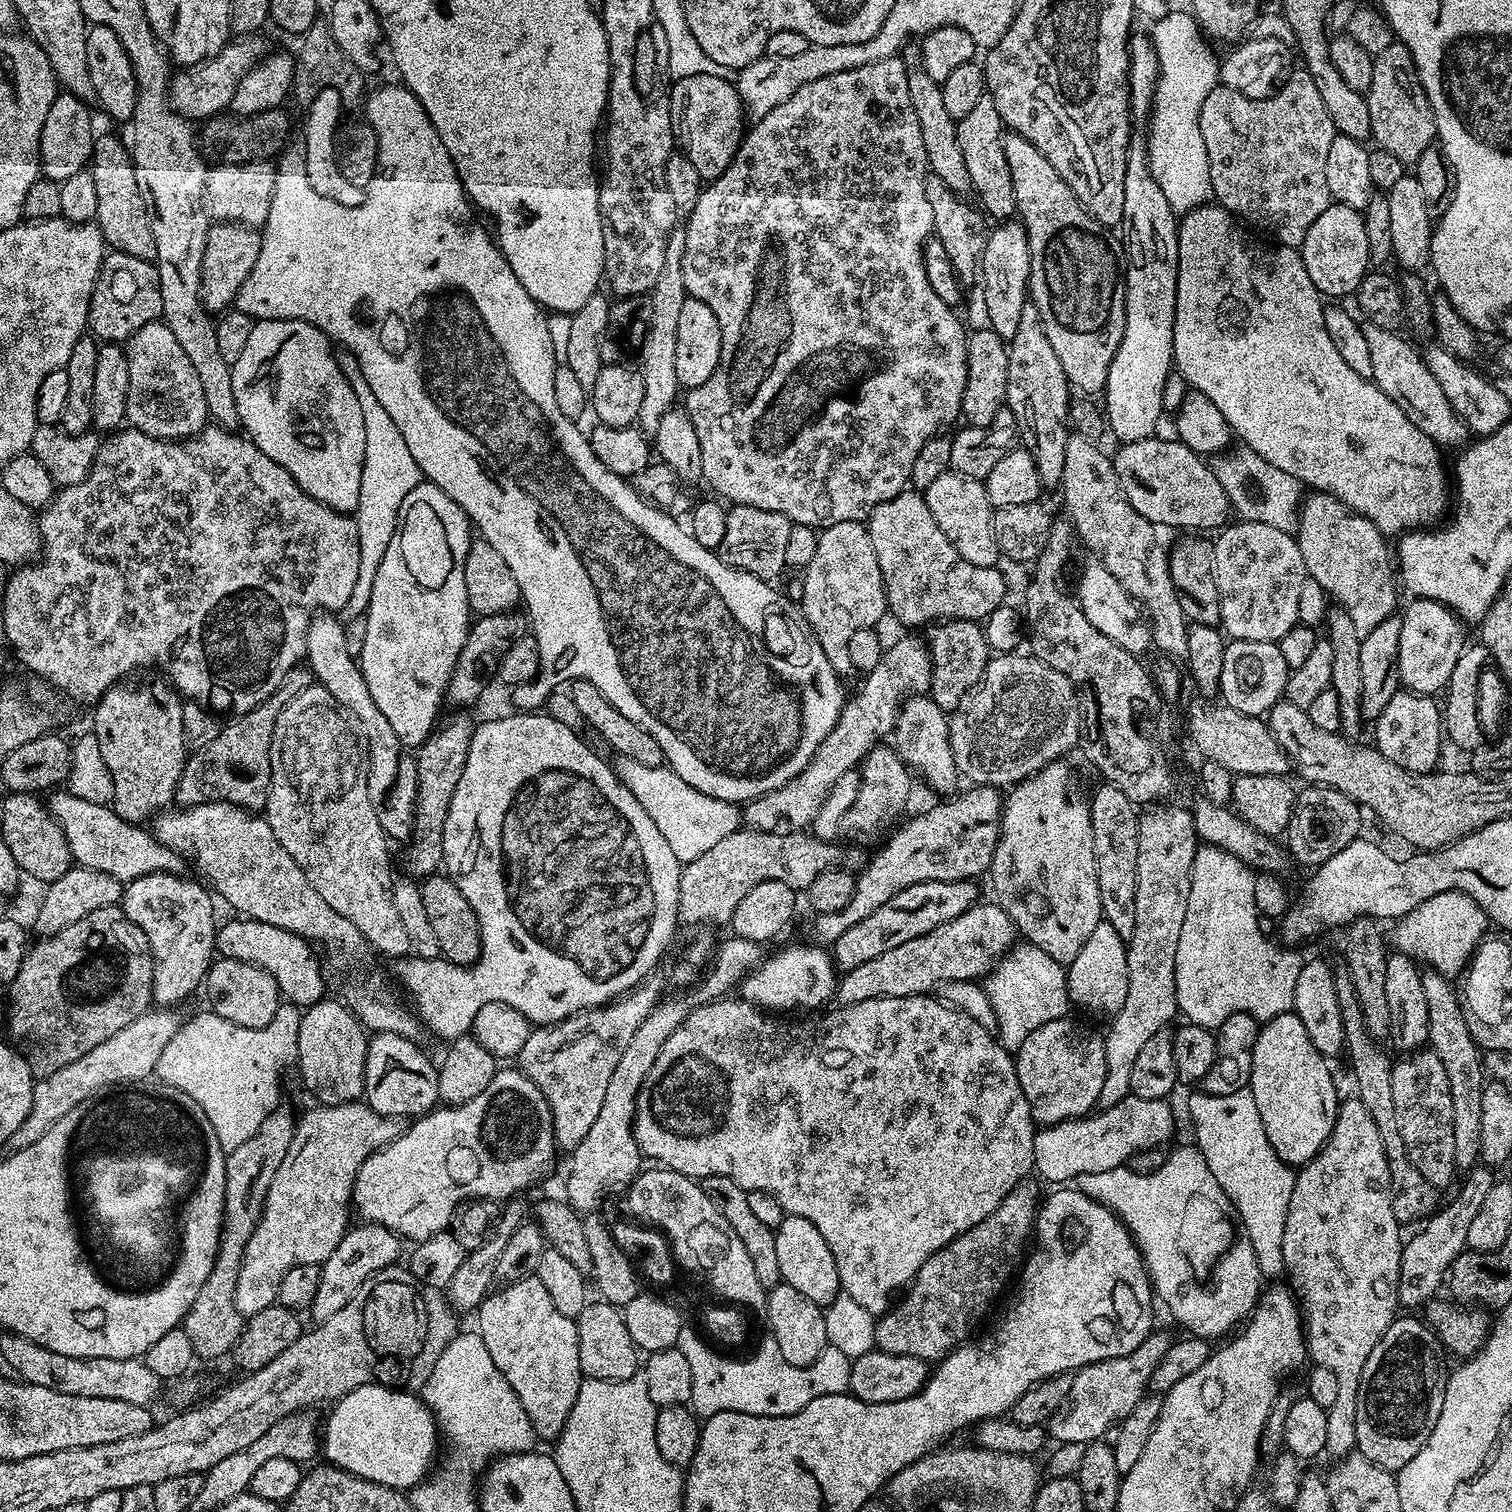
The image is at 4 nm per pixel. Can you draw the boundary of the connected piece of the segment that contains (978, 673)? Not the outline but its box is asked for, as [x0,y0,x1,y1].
[926,620,990,714]

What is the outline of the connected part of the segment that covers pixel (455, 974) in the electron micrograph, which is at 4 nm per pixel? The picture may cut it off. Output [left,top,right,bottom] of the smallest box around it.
[395,958,486,1042]

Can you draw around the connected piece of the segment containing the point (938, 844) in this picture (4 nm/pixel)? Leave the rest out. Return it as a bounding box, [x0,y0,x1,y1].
[815,786,1002,945]

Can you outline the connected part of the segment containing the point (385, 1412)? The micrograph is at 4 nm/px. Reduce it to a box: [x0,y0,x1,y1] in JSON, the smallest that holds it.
[322,1382,438,1490]

